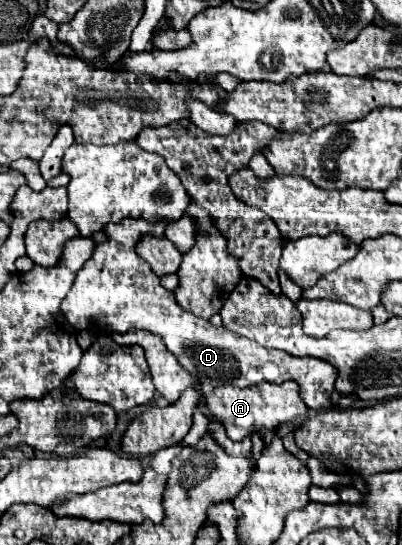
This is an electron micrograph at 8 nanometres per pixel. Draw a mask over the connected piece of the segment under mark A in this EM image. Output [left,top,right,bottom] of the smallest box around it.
[206,382,308,442]

